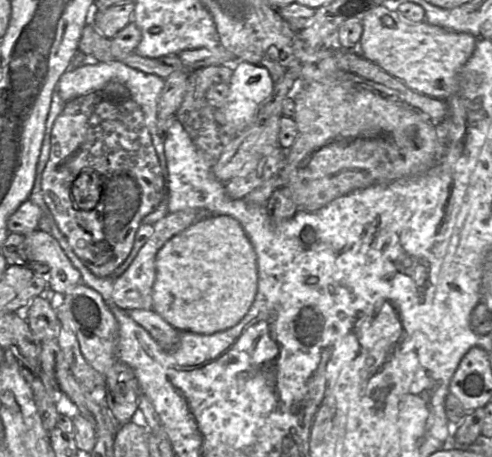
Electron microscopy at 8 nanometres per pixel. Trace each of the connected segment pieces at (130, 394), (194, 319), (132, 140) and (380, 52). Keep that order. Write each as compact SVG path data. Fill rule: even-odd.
M117 361L105 374L104 390L105 405L117 424L131 422L141 394L133 369Z
M227 215L211 216L168 240L156 255L153 310L182 332L211 335L240 322L257 293L254 248L240 223Z
M94 91L68 102L63 107L61 113L57 116L50 136L50 154L47 165L42 174L41 192L55 224L60 232L65 236L75 255L81 260L96 277L109 277L124 261L127 259L131 248L135 233L139 228L143 218L153 212L160 204L164 194L164 176L160 166L157 154L152 144L151 136L145 125L144 115L140 106L130 98L117 98L109 95L104 91ZM85 171L93 171L99 176L100 180L100 197L97 205L92 210L80 210L75 207L71 197L71 187L77 176Z
M380 4L372 8L361 20L363 32L354 52L374 62L385 72L404 83L408 88L445 101L458 90L458 73L474 52L476 39L473 35L456 32L432 25L425 20L408 22L389 4Z

